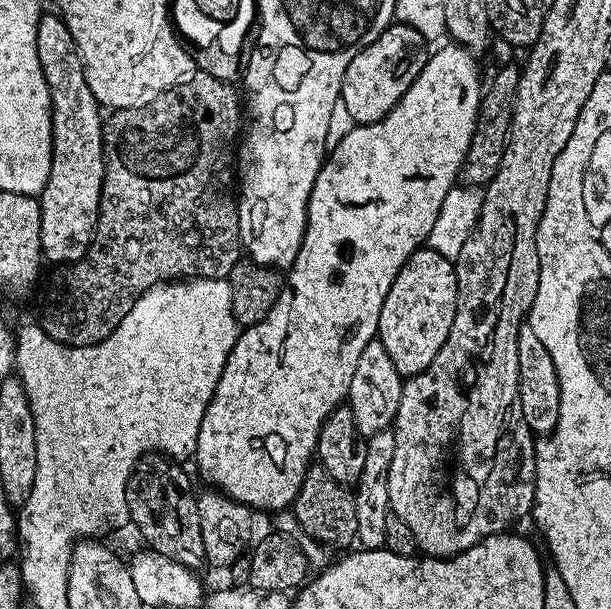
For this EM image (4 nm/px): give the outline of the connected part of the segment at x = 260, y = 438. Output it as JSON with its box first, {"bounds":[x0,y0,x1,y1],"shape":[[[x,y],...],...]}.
{"bounds":[194,42,482,514],"shape":[[[448,42],[445,48],[438,49],[436,53],[433,51],[428,61],[424,63],[418,78],[410,86],[410,90],[402,94],[402,98],[394,106],[394,110],[386,114],[386,118],[373,124],[353,126],[350,134],[346,134],[346,138],[342,138],[338,146],[330,149],[330,155],[325,159],[312,187],[308,199],[308,226],[304,229],[302,246],[294,258],[292,267],[287,269],[286,283],[280,292],[278,302],[274,302],[270,314],[266,314],[262,322],[241,331],[234,350],[230,352],[230,358],[222,370],[222,378],[218,378],[214,398],[202,418],[202,426],[198,432],[194,463],[200,467],[201,474],[212,483],[209,485],[229,496],[231,500],[236,500],[253,510],[261,508],[268,514],[283,512],[295,505],[296,495],[300,492],[304,476],[314,460],[322,422],[333,410],[347,401],[350,382],[354,382],[354,369],[358,366],[358,358],[362,350],[366,350],[368,343],[377,339],[382,302],[386,302],[386,294],[390,294],[390,286],[394,286],[394,278],[398,278],[398,270],[402,270],[410,254],[414,254],[417,248],[427,241],[430,230],[434,230],[438,210],[442,210],[442,202],[446,202],[446,194],[457,187],[460,168],[470,150],[470,142],[476,129],[476,116],[480,113],[482,83],[480,84],[480,72],[476,69],[476,60],[477,57],[473,53],[455,42]]]}

